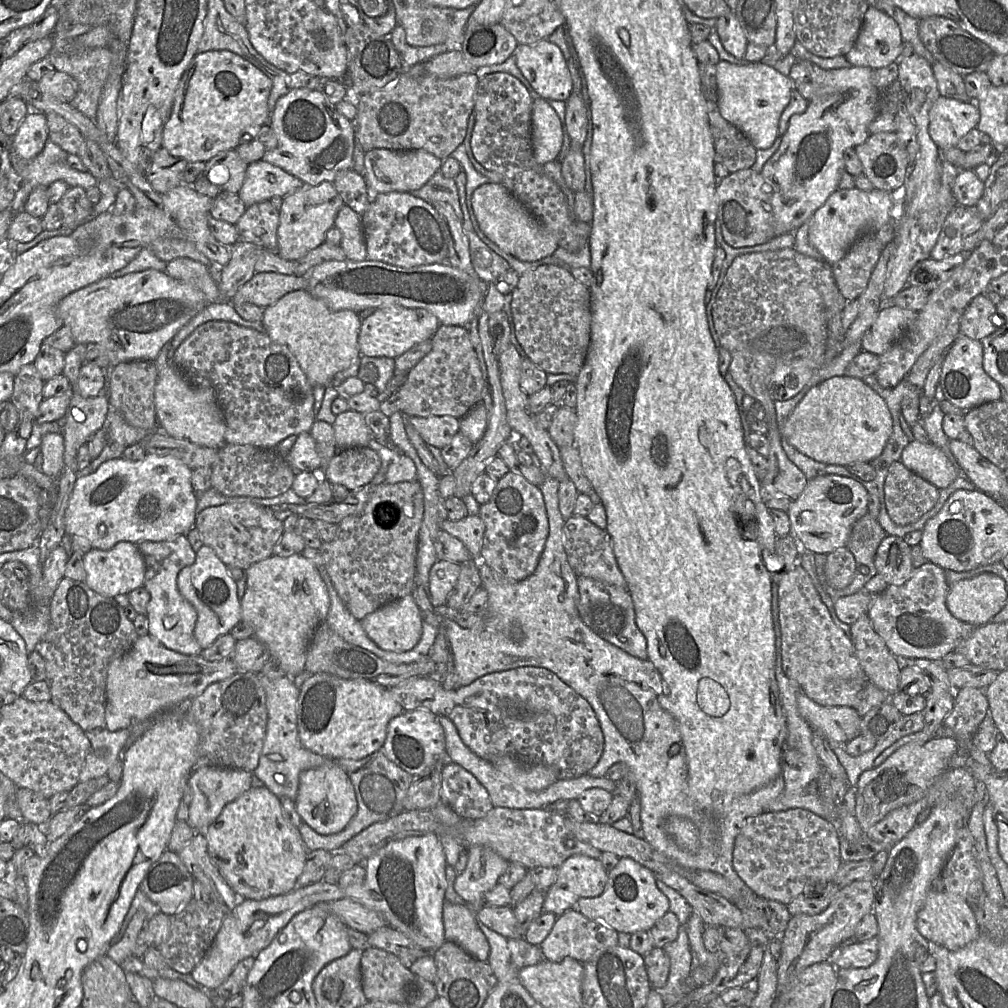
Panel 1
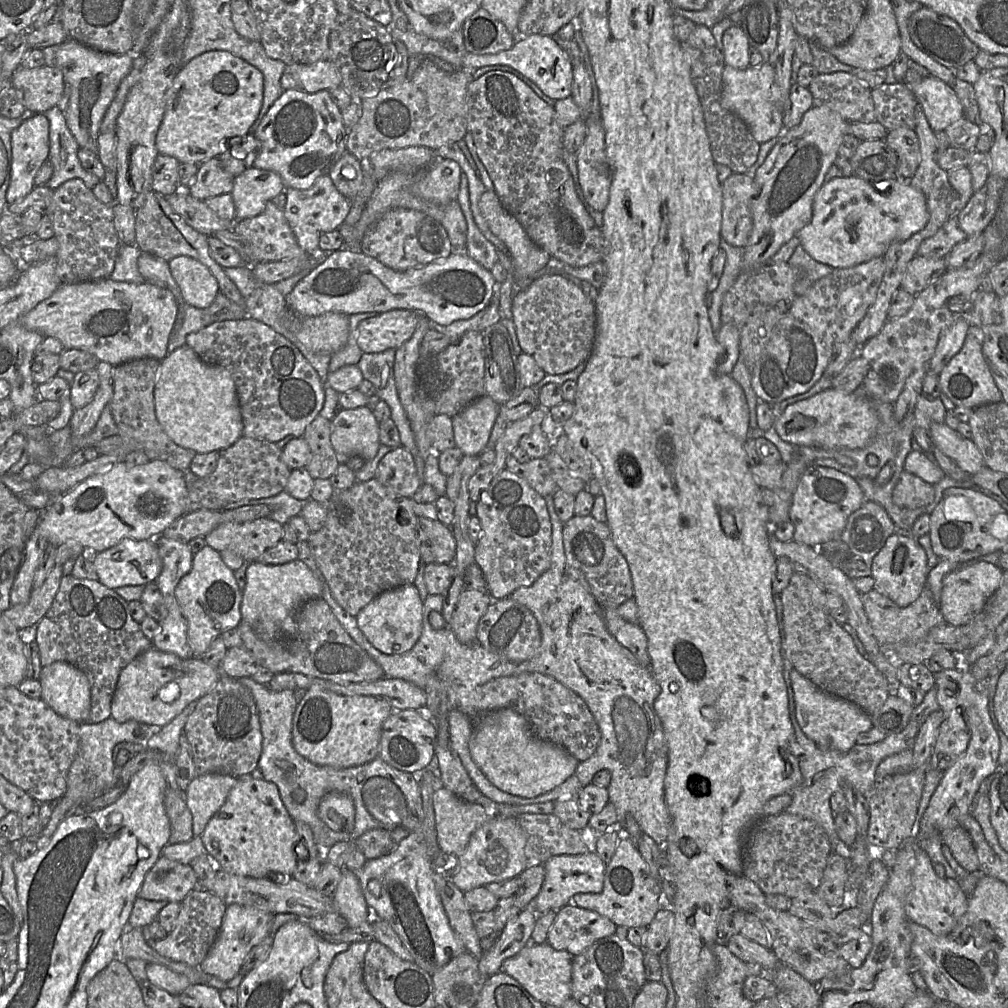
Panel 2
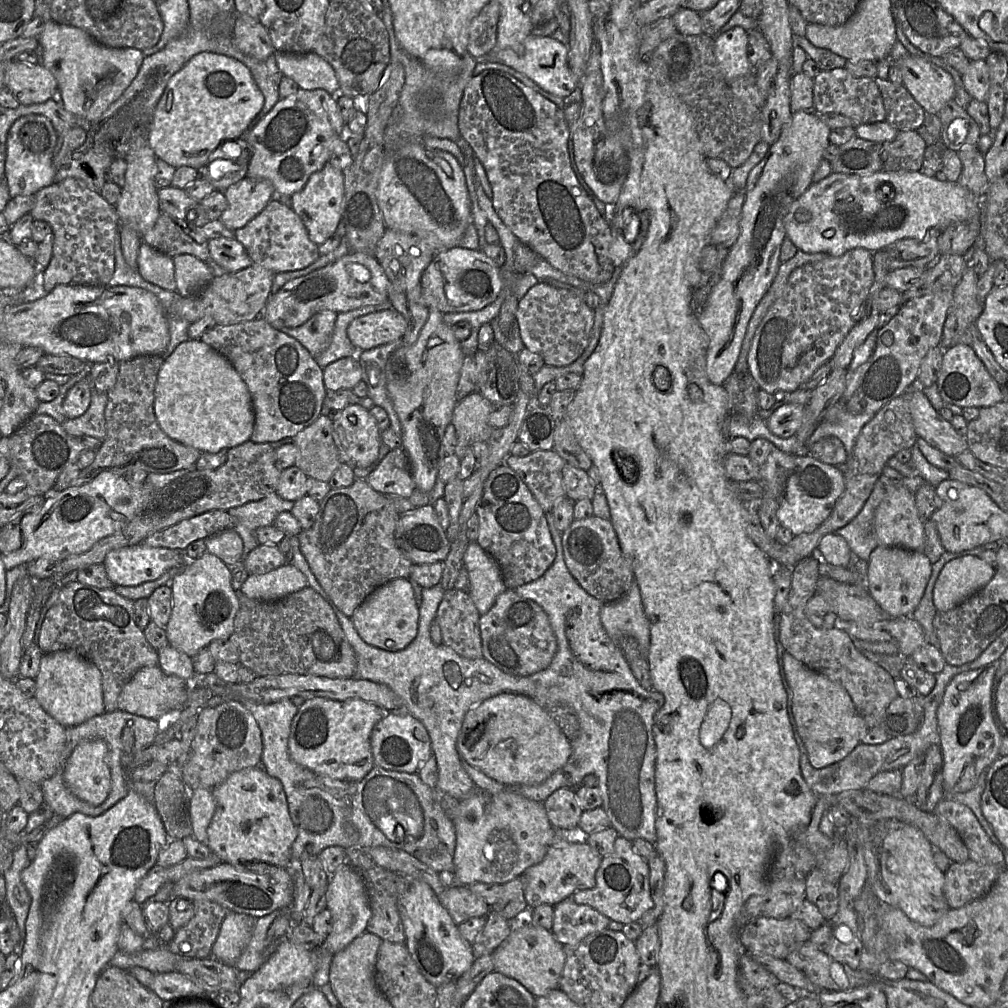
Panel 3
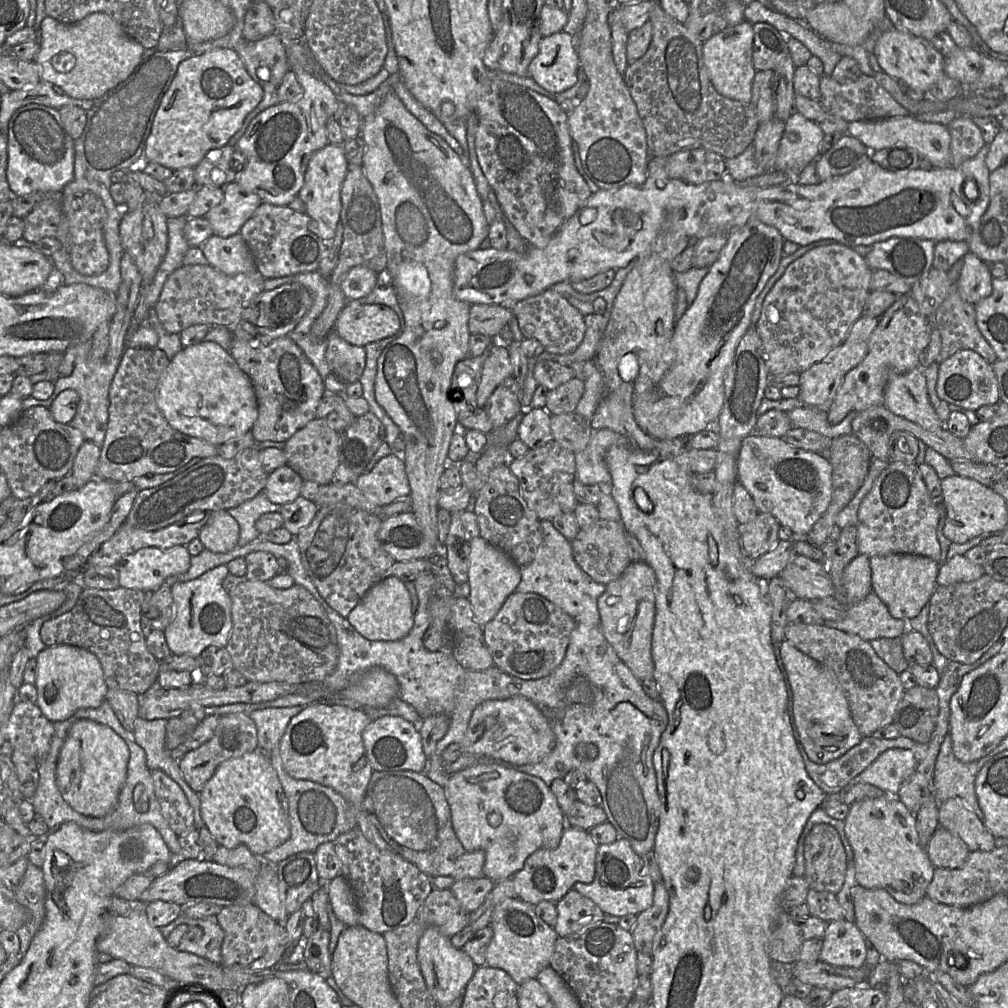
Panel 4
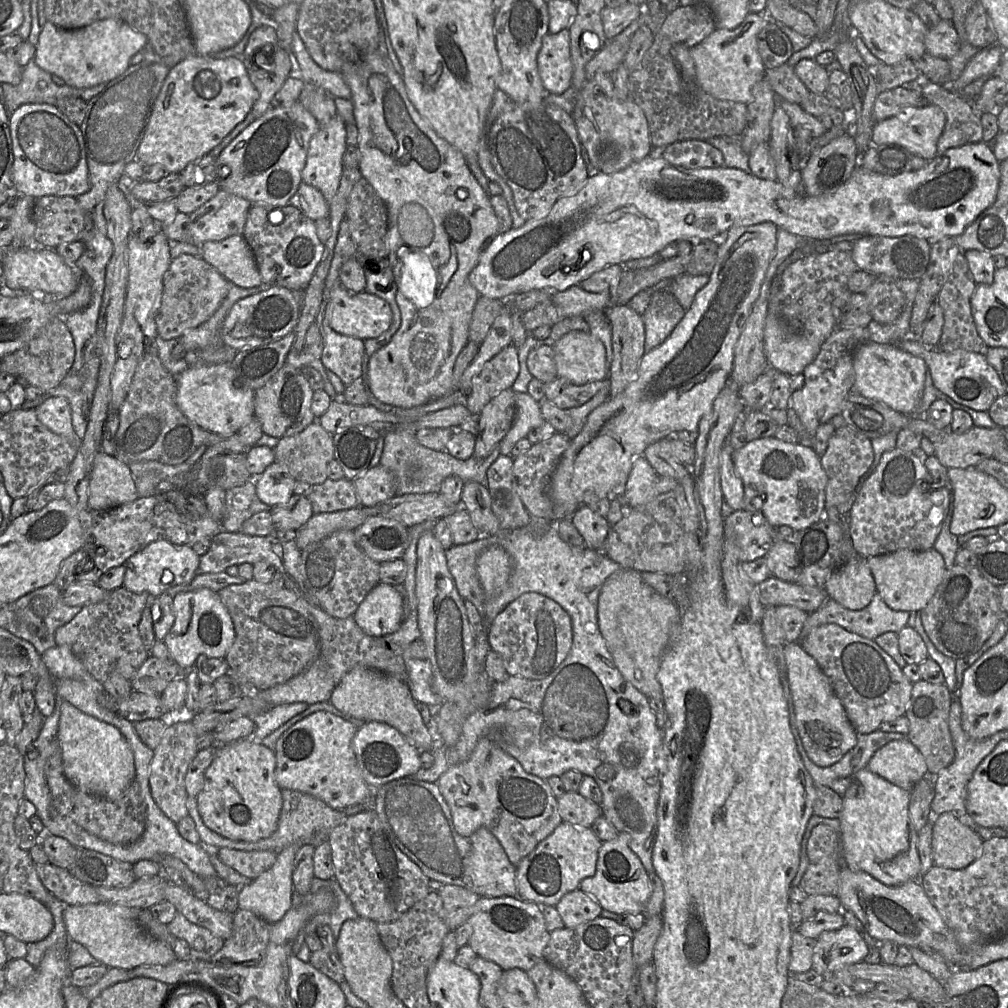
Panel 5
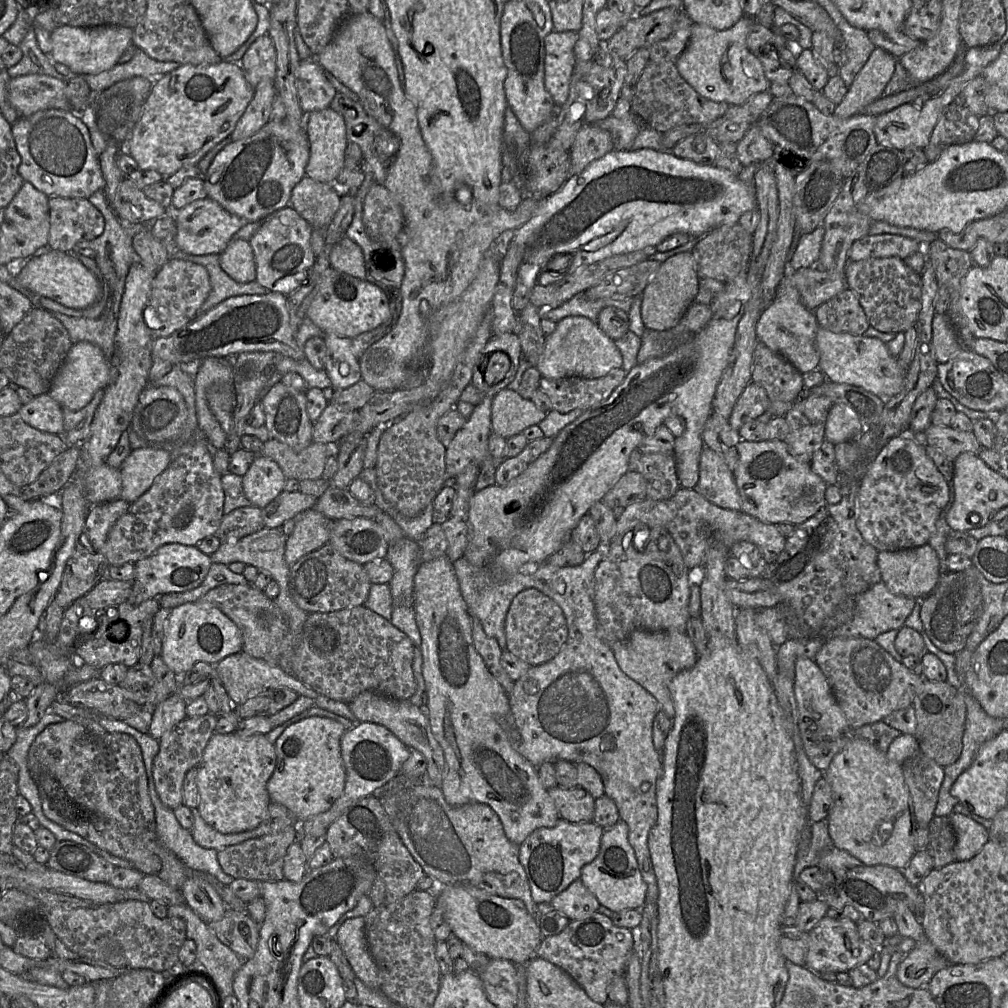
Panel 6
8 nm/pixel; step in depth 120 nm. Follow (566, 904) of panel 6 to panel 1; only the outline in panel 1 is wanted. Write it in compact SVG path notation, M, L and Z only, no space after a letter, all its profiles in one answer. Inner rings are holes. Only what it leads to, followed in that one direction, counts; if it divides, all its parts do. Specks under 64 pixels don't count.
M576 906L560 916L547 938L539 945L543 958L550 962L561 962L566 957L571 957L584 964L600 951L618 945L618 932L602 922L590 920L582 915Z

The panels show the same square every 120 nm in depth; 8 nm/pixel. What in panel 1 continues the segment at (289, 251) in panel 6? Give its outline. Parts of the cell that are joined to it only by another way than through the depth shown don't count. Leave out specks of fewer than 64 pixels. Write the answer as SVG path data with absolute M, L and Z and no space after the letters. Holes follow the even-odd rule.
M270 200L247 207L235 223L239 239L273 252L278 248L278 225L279 211L273 207Z

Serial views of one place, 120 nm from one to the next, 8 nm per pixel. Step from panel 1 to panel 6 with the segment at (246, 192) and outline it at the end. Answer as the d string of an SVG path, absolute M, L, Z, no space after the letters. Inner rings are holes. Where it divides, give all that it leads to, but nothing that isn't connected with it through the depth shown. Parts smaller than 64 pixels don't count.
M208 197L196 200L175 211L174 218L176 244L180 251L192 255L222 253L237 231L245 224L240 217L229 213L219 203Z

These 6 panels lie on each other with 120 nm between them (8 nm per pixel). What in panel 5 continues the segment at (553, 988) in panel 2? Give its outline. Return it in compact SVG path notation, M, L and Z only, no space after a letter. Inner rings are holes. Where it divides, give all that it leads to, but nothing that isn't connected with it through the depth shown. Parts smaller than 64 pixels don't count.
M481 897L467 921L473 928L468 945L480 957L496 963L503 971L519 968L525 972L543 959L550 932L546 928L542 907L516 897Z

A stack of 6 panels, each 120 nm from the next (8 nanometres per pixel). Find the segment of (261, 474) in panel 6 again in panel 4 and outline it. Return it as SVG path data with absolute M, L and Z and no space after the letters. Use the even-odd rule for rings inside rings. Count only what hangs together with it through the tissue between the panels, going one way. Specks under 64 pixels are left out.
M284 465L268 474L264 488L267 498L275 504L293 502L300 496L304 480L288 465Z

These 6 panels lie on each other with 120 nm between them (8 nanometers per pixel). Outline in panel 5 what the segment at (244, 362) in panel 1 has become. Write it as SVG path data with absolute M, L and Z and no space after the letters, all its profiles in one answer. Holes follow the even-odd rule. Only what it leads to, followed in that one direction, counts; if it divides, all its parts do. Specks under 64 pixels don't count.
M286 362L263 387L255 391L254 413L263 434L281 439L300 433L314 422L317 418L311 409L313 392L301 369Z

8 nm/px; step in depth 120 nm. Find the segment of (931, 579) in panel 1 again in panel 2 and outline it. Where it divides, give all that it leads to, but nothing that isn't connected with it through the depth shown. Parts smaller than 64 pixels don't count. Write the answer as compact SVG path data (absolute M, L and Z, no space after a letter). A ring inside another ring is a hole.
M926 586L918 599L907 607L899 607L875 589L862 593L861 598L873 633L882 647L901 641L920 641L932 628L947 624L940 607L935 603L931 591Z

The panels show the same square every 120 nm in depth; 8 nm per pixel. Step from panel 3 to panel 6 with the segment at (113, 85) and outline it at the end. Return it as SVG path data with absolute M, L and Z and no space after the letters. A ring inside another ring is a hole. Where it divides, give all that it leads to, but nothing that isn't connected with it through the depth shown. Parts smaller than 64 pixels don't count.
M116 25L97 27L60 26L50 33L53 63L67 66L76 75L97 75L113 68L124 51L132 44L133 29Z

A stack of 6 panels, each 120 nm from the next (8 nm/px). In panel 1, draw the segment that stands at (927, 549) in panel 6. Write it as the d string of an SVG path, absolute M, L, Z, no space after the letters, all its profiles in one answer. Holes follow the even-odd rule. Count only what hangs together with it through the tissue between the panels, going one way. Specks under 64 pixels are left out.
M887 535L877 548L875 567L889 585L900 585L913 573L912 547L903 537Z

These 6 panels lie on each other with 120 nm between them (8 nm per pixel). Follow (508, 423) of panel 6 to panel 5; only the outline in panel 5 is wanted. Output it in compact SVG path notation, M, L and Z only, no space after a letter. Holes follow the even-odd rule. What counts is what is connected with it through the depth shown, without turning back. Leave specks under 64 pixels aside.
M515 392L516 416L514 422L499 442L498 447L502 455L509 455L513 446L525 438L528 432L545 423L541 412L541 405L528 392Z

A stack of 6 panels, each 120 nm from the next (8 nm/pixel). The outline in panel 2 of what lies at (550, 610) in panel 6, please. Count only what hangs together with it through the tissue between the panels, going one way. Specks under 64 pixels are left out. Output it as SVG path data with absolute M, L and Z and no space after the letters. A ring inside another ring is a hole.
M510 596L492 600L477 626L477 642L499 657L521 662L534 657L541 645L541 631L534 614Z

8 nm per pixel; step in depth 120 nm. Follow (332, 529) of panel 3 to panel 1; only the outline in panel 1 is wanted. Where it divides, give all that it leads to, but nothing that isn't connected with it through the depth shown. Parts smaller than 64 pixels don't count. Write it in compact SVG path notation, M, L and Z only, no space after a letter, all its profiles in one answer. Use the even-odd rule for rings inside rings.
M418 480L378 484L362 513L344 518L336 538L319 548L338 596L356 619L361 621L386 603L412 593L423 498Z

